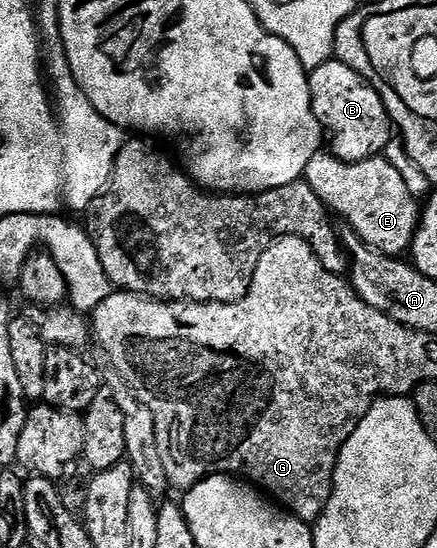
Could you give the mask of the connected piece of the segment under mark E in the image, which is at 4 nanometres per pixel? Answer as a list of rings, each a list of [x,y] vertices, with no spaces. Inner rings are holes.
[[[319,151],[307,163],[304,181],[309,184],[311,191],[319,195],[319,199],[325,204],[326,209],[332,211],[338,218],[349,224],[348,228],[356,233],[367,245],[372,245],[381,253],[401,255],[412,246],[413,237],[417,234],[417,227],[421,219],[421,209],[418,198],[407,191],[407,183],[403,181],[403,175],[399,173],[384,155],[368,157],[362,161],[344,161],[332,151]]]

